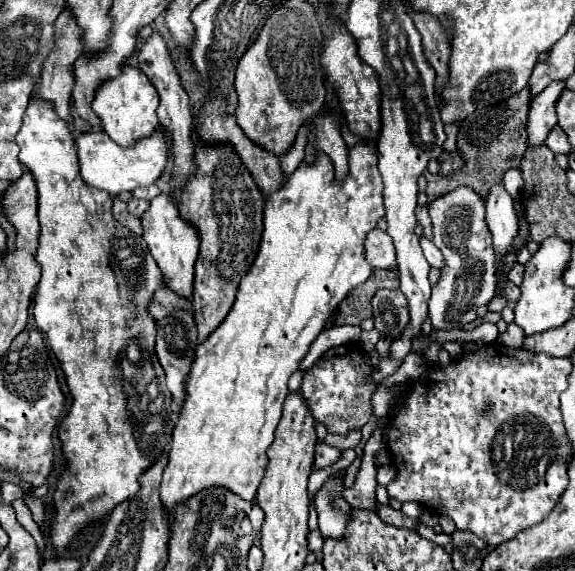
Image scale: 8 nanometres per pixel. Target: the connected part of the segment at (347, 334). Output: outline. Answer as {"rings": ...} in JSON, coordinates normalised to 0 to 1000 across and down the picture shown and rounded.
{"rings":[[[583,571],[583,574],[569,574],[562,578],[551,595],[541,602],[541,613],[537,620],[530,623],[530,630],[523,634],[523,648],[534,648],[537,641],[544,641],[551,634],[551,627],[579,609],[579,606],[593,606],[593,602],[617,602],[624,595],[624,585],[628,585],[628,574],[624,571]]]}

